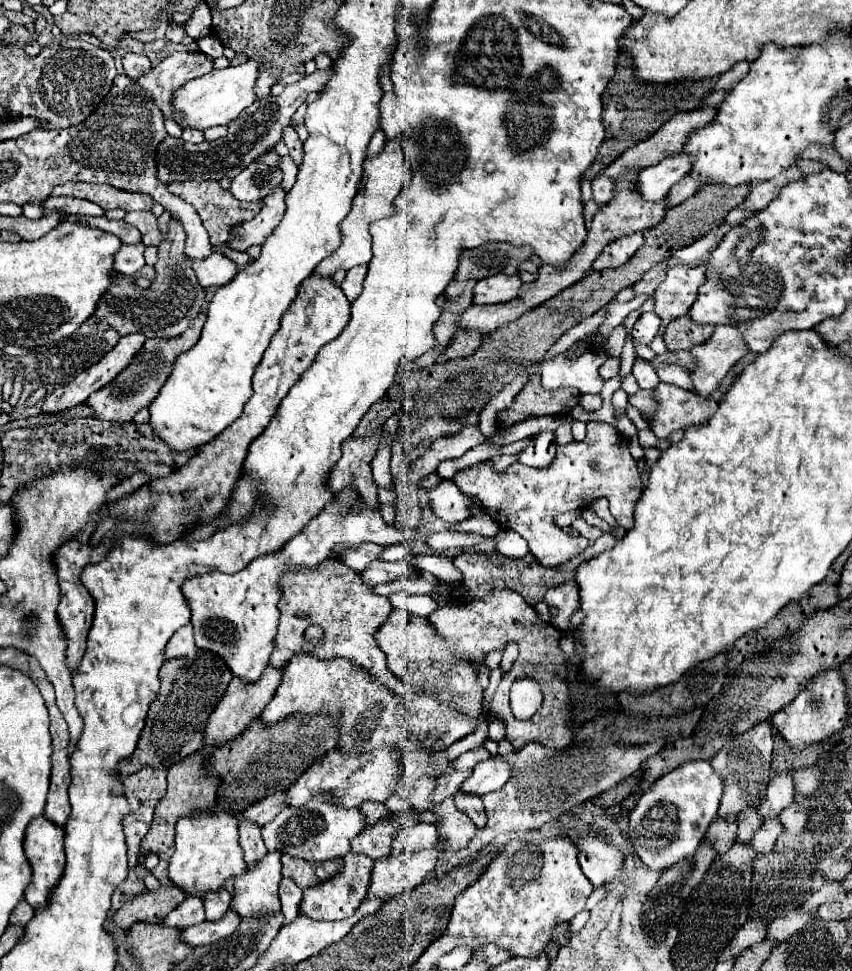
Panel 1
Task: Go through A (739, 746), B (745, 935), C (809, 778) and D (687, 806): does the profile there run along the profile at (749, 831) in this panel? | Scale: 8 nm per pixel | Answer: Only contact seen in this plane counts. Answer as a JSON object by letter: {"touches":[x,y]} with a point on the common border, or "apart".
{"A":{"touches":[746,808]},"B":"apart","C":"apart","D":"apart"}

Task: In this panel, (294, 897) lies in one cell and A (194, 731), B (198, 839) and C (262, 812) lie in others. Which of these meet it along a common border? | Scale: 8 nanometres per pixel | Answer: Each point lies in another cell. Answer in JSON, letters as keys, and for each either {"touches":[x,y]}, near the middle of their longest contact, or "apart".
{"A":"apart","B":"apart","C":"apart"}

